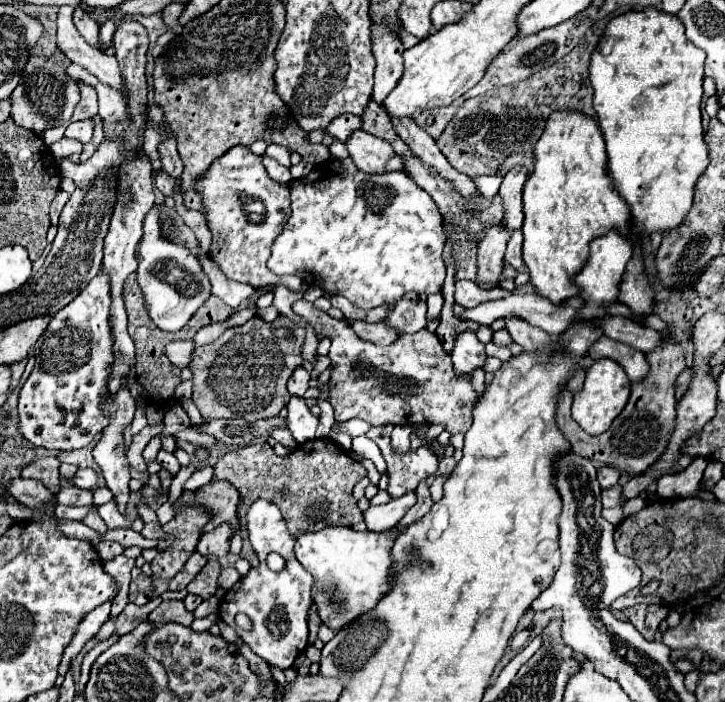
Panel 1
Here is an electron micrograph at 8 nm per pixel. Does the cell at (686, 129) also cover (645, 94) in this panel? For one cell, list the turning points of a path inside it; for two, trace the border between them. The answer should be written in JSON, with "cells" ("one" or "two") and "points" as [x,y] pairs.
{"cells":"one","points":[[668,111]]}

